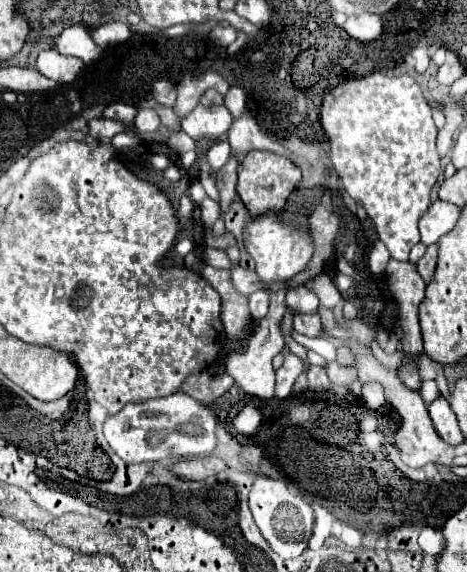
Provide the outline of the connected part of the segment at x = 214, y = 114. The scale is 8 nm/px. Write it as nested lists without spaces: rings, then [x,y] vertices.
[[[197,105],[189,115],[181,117],[181,129],[193,139],[221,139],[233,123],[227,107]]]

